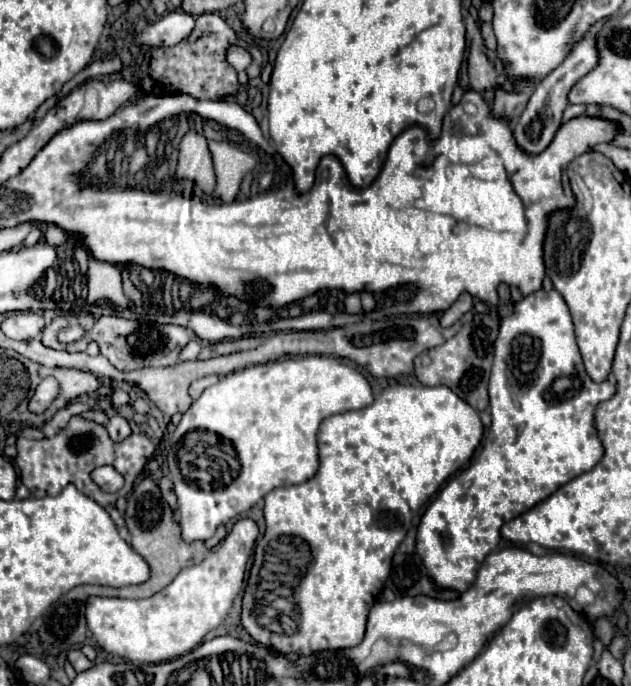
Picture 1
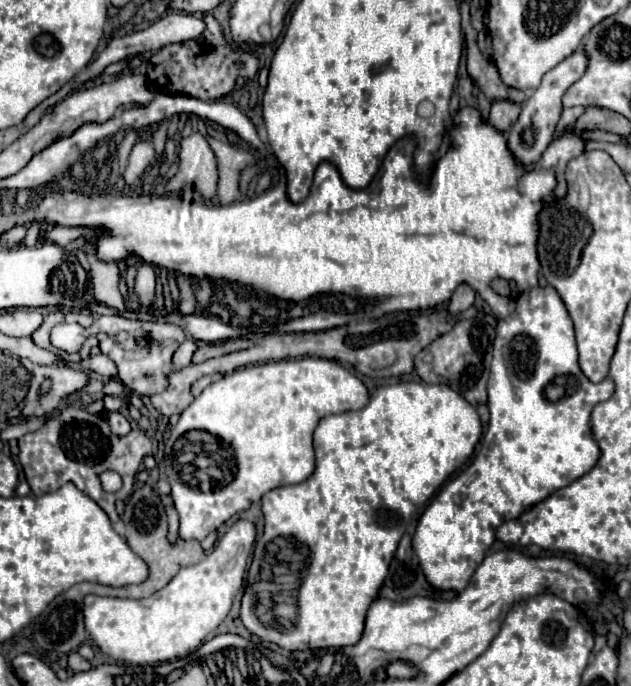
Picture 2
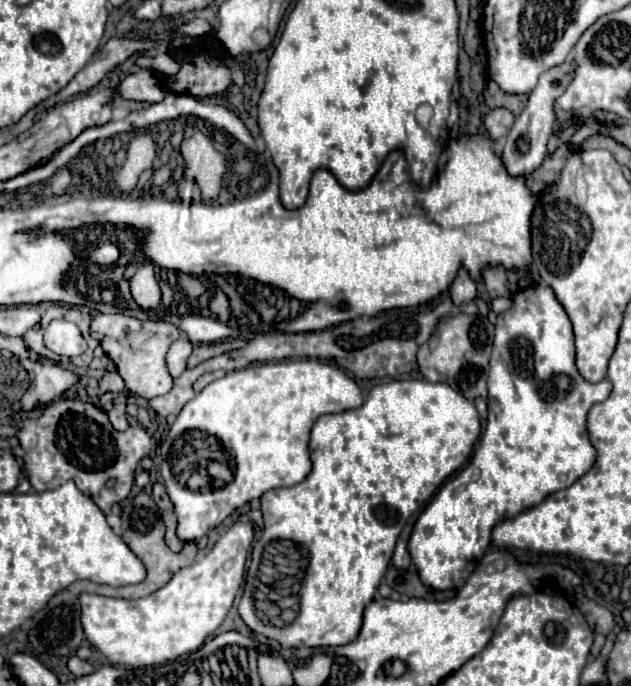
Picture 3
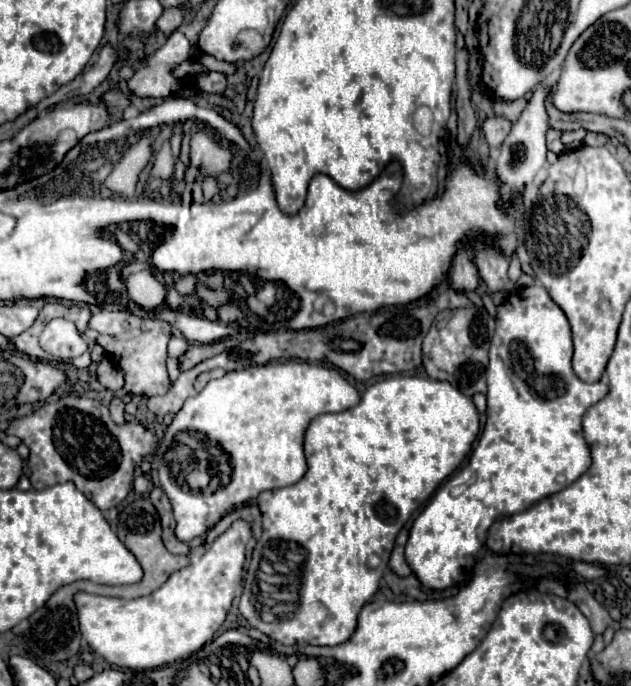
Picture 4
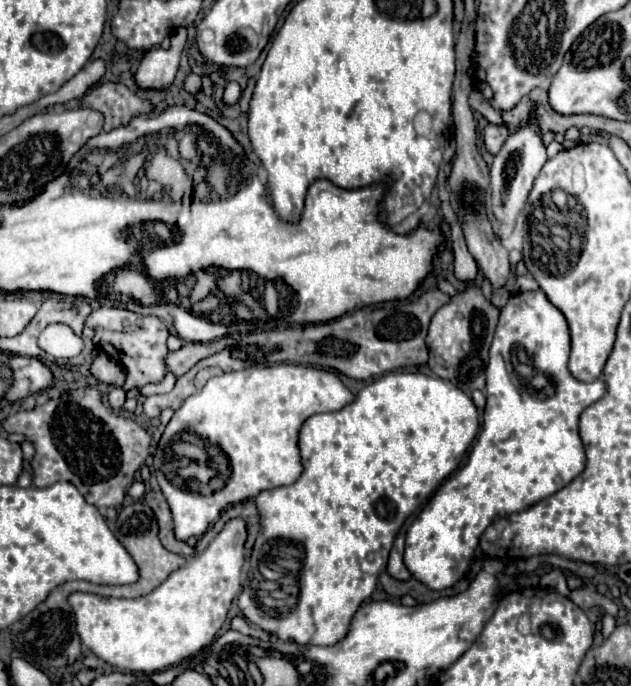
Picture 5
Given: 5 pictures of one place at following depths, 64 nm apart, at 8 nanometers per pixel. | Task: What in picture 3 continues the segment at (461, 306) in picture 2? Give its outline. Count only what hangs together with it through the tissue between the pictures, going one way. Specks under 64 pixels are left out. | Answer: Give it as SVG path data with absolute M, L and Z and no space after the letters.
M466 268L458 270L458 274L450 286L450 296L452 296L454 304L462 304L462 302L476 298L476 282L470 278Z

